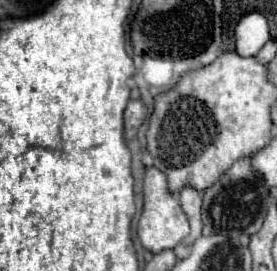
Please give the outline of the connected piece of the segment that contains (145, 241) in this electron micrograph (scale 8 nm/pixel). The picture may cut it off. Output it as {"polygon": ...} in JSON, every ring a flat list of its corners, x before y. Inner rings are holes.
{"polygon":[[146,167,146,173,144,173,144,209,142,209,142,215,138,221,140,243,150,253,160,253,166,249,174,249,188,235,188,231,190,231,190,227,188,227,186,215,182,213,178,197,168,191,166,177,158,169]]}

